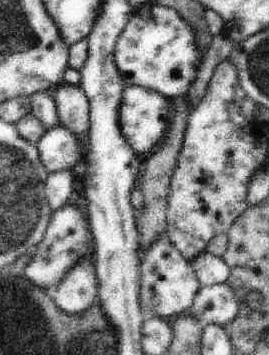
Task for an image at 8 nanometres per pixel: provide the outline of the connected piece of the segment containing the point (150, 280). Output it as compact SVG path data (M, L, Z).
M166 231L161 232L142 253L140 278L140 311L151 313L153 318L177 317L179 313L187 311L201 287L192 268L192 262L187 261L179 253Z

